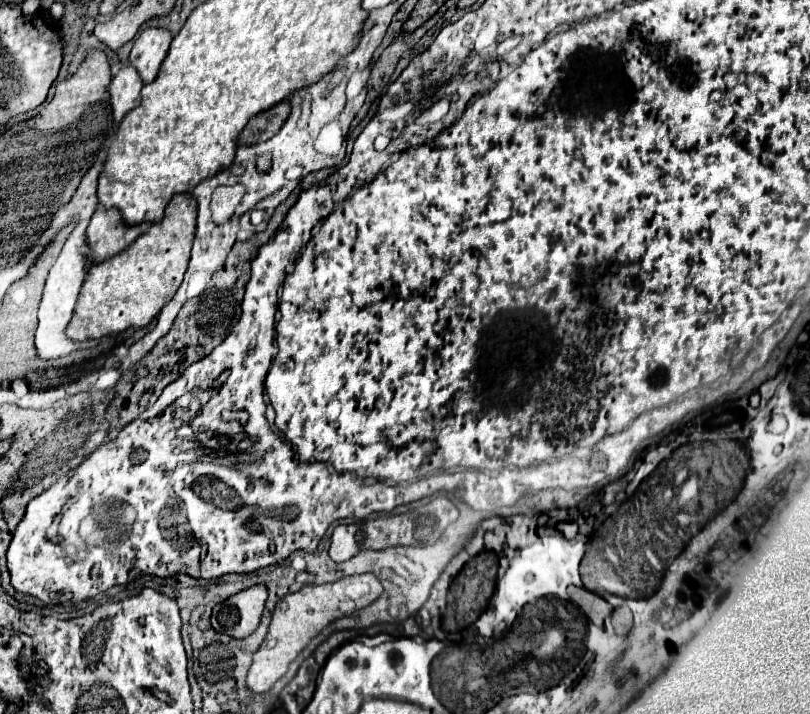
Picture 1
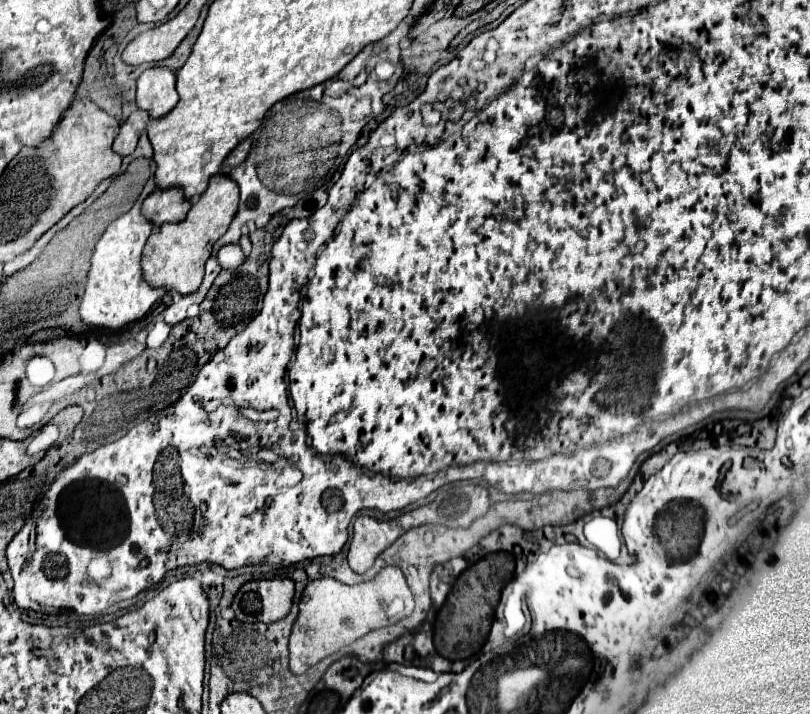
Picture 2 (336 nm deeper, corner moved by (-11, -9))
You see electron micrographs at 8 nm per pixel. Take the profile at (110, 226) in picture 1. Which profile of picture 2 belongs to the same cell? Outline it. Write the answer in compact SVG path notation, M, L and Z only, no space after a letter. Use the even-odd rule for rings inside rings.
M156 189L142 203L142 213L154 223L180 223L190 211L190 203L180 189Z

